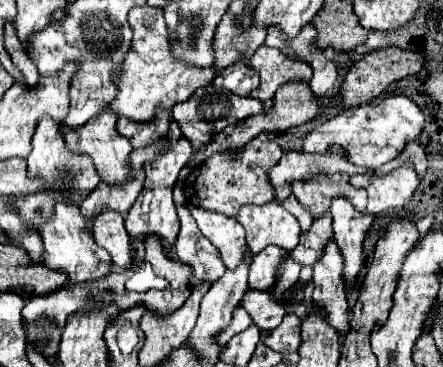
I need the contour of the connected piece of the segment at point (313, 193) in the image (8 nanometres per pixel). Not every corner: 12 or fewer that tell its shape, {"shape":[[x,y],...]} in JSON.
{"shape":[[319,173],[293,181],[293,195],[313,217],[345,195],[359,211],[367,191],[349,185],[345,173]]}

